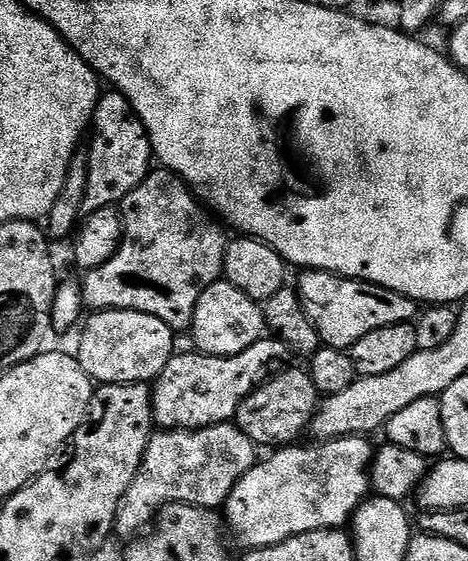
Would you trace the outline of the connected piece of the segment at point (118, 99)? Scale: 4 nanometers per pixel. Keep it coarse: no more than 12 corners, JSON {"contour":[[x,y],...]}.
{"contour":[[123,94],[99,99],[84,215],[115,206],[153,166]]}

